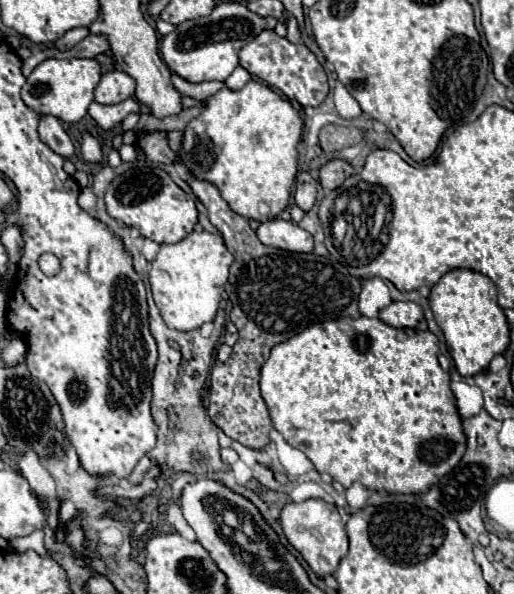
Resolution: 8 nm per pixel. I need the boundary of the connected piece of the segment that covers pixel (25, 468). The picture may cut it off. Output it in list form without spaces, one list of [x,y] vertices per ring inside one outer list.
[[[34,453],[20,455],[18,457],[18,467],[20,467],[22,475],[28,479],[30,487],[46,499],[46,503],[50,507],[50,513],[56,515],[56,509],[58,509],[56,483],[54,483],[54,477],[50,475],[50,471],[40,463],[38,455],[34,455]]]

